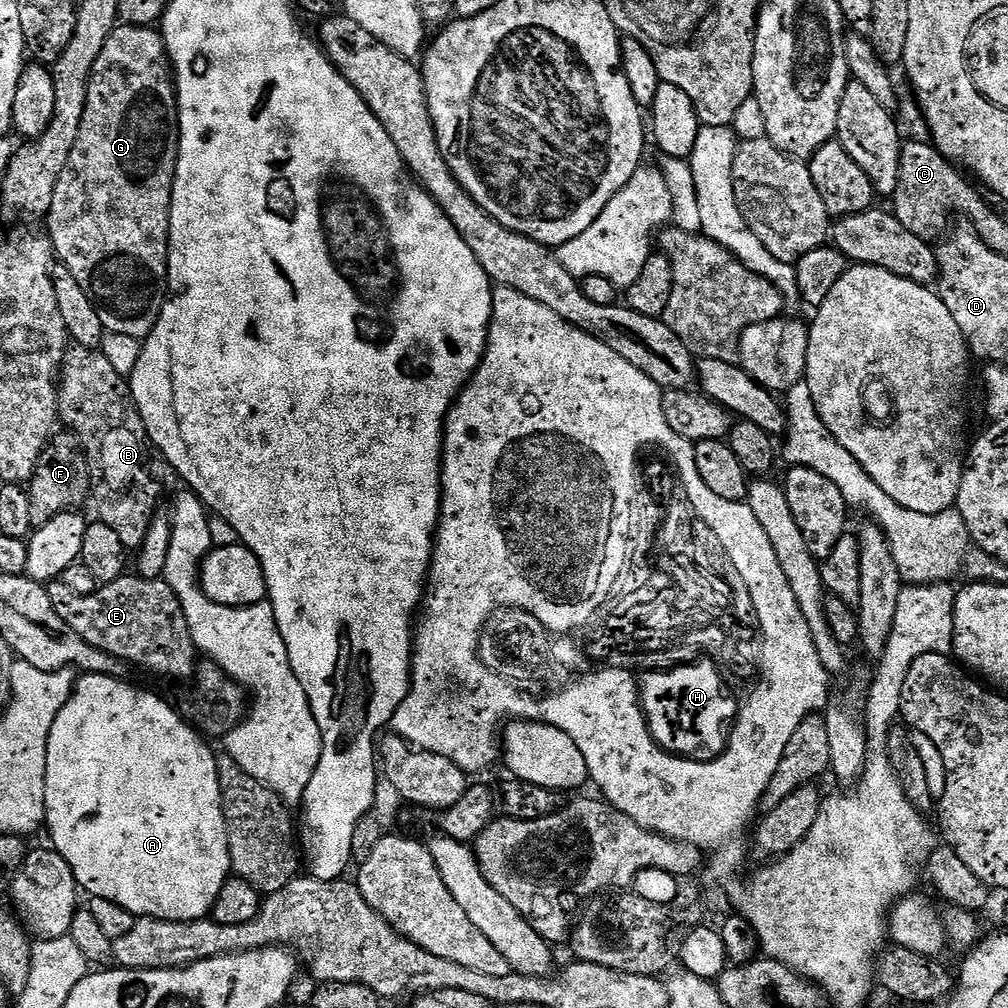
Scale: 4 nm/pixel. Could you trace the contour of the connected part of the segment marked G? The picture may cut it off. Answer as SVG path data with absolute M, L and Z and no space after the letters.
M121 23L112 31L102 46L102 54L98 54L98 62L94 62L94 70L90 74L88 93L86 94L86 110L82 114L82 130L78 130L78 142L74 142L74 150L70 150L70 158L66 162L66 170L62 170L62 178L58 178L58 186L54 186L54 202L50 202L50 210L46 217L46 233L52 240L53 250L59 263L74 274L78 286L86 290L86 294L94 302L98 310L98 318L102 318L105 330L114 334L126 334L137 338L147 338L156 329L164 301L168 299L168 223L172 209L172 187L176 181L176 163L180 153L180 125L176 107L176 82L172 74L172 66L168 59L168 51L164 45L164 37L155 27L138 24Z

